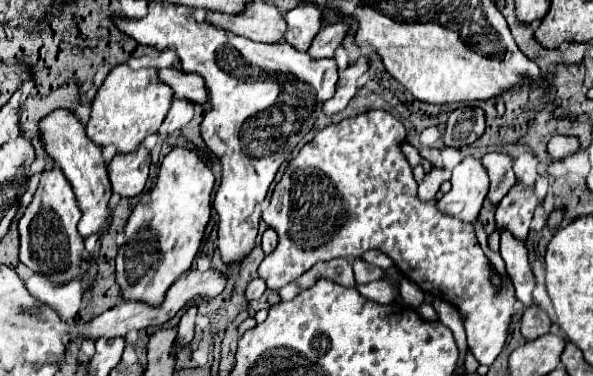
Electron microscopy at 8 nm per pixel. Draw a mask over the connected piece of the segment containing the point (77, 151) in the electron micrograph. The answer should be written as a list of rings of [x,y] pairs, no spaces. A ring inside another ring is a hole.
[[[52,111],[50,115],[46,115],[46,119],[42,119],[42,123],[38,123],[38,131],[46,155],[54,161],[54,167],[60,169],[70,181],[80,205],[82,219],[78,223],[78,233],[82,237],[100,233],[108,225],[108,199],[112,195],[102,149],[88,139],[82,121],[72,111]]]

